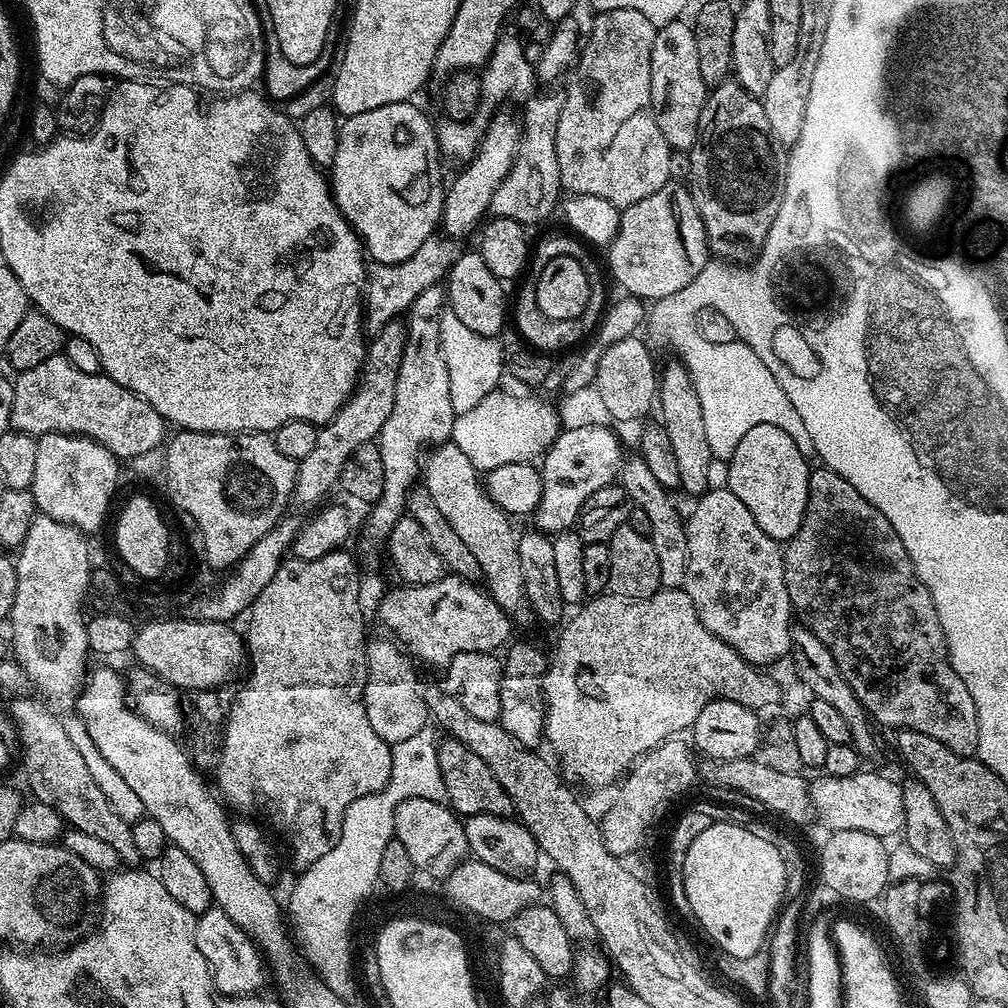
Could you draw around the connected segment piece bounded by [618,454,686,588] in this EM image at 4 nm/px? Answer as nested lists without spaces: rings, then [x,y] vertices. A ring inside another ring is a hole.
[[[638,454],[633,455],[633,460],[632,457],[625,459],[620,465],[618,483],[626,490],[633,505],[641,508],[646,518],[650,518],[648,536],[654,546],[654,555],[658,557],[660,587],[683,588],[686,578],[686,530],[684,529],[686,520],[682,512],[680,516],[675,502],[668,497],[671,496],[669,489],[664,488],[662,482],[658,482],[658,478],[654,478],[650,466],[646,466],[646,462]]]

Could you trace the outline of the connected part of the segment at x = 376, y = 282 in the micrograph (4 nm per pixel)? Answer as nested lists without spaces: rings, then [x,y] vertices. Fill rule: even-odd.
[[[434,234],[406,258],[406,262],[397,264],[369,263],[364,277],[366,289],[366,315],[362,324],[369,333],[377,334],[390,321],[403,317],[408,307],[422,294],[422,290],[430,290],[430,286],[441,283],[447,277],[454,261],[459,258],[462,251],[455,239],[443,234]]]

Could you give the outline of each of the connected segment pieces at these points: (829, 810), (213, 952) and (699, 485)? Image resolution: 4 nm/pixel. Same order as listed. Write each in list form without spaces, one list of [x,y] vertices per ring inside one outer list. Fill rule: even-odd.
[[[861,770],[846,778],[838,778],[827,774],[821,775],[821,780],[812,780],[813,813],[825,824],[825,829],[866,830],[881,838],[889,838],[901,831],[904,826],[904,811],[902,810],[902,787],[895,784],[888,776],[879,776],[876,772]]]
[[[213,906],[196,916],[196,941],[212,973],[215,991],[221,997],[239,998],[259,993],[264,984],[266,961],[253,940],[221,908]]]
[[[679,363],[668,364],[658,372],[658,412],[659,423],[666,430],[678,462],[680,488],[688,491],[692,498],[699,498],[708,491],[708,463],[714,457],[706,440],[705,423],[702,418],[702,402],[695,393],[694,382]]]

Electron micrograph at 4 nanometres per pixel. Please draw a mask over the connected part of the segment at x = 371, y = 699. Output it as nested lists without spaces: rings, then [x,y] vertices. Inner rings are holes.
[[[387,639],[367,641],[368,673],[364,705],[366,718],[370,718],[370,726],[374,726],[377,734],[387,740],[389,745],[394,745],[418,734],[418,730],[429,723],[430,717],[424,705],[424,688],[416,677],[417,665],[413,657],[395,639]]]

